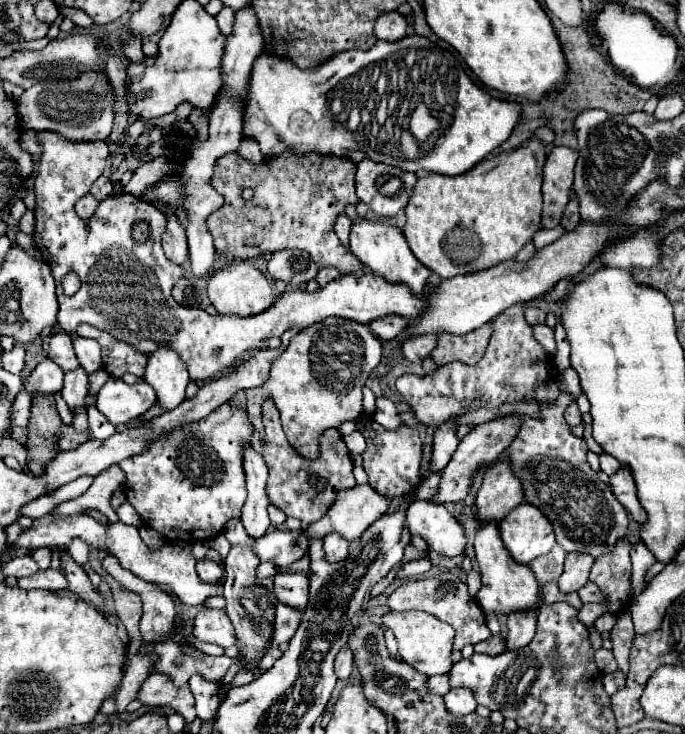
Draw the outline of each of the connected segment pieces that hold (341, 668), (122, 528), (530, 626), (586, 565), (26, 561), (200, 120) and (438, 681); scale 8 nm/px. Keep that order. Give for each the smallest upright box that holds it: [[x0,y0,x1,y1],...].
[[336,645,354,679],[16,513,222,605],[508,613,536,649],[558,553,594,593],[2,555,40,577],[190,111,208,141],[430,675,450,695]]

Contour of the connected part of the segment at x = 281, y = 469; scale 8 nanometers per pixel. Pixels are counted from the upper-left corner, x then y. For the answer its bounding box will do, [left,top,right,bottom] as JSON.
[262,401,356,525]

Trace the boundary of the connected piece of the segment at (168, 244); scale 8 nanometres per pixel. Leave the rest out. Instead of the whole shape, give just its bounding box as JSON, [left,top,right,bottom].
[162,215,188,265]

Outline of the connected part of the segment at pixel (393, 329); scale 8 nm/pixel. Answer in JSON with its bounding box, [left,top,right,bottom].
[370,315,408,341]

